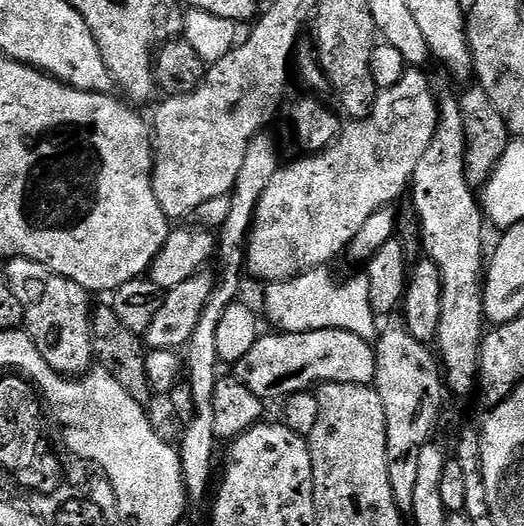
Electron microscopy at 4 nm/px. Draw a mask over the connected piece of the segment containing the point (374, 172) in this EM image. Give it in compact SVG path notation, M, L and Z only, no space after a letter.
M407 68L397 84L376 93L369 116L347 124L351 126L344 125L339 137L326 150L299 156L288 166L287 163L280 165L273 180L269 180L269 188L261 192L261 200L257 204L247 244L245 270L248 275L251 273L253 277L260 278L261 283L268 284L326 267L342 250L344 253L350 247L361 224L365 224L373 212L390 207L391 201L402 190L404 193L408 189L417 160L421 160L421 152L429 148L429 140L433 140L439 119L439 100L433 82L431 86L423 73L419 68Z

